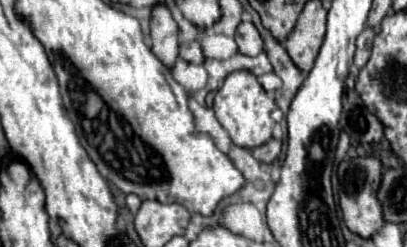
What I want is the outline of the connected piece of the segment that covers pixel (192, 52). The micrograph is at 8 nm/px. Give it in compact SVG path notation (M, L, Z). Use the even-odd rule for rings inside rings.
M188 41L188 43L182 43L180 45L180 57L190 61L190 63L196 63L196 65L202 65L204 63L204 55L202 55L202 47L198 41Z

